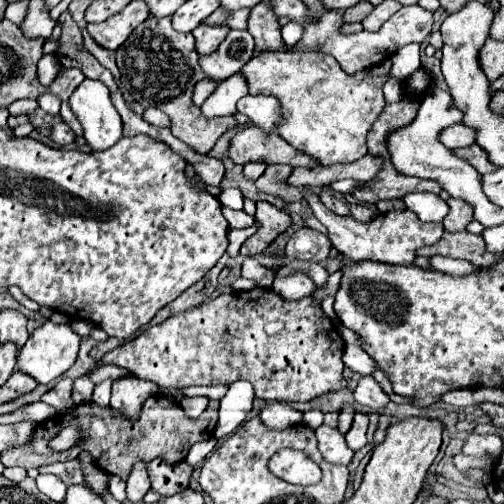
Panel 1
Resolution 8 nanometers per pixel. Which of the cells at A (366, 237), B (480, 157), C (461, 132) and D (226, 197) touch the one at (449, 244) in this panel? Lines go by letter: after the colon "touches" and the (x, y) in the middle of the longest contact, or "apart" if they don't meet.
A: touches (432, 244)
B: apart
C: apart
D: apart

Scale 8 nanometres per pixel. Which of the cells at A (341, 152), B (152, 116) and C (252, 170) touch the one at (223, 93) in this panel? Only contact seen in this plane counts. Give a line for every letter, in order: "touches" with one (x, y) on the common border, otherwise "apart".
A: touches (246, 82)
B: apart
C: apart

